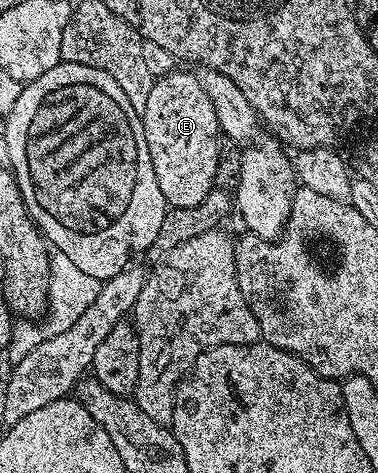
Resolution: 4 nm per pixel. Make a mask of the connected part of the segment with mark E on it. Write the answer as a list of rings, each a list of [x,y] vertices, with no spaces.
[[[174,71],[154,80],[151,95],[147,95],[147,107],[143,107],[141,126],[147,139],[147,151],[151,155],[151,167],[155,167],[155,179],[159,179],[159,191],[170,209],[196,207],[203,203],[214,189],[215,167],[219,167],[219,155],[223,148],[223,138],[219,119],[215,117],[215,106],[203,91],[201,78],[196,72],[180,73]]]

